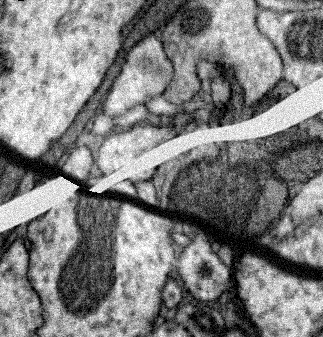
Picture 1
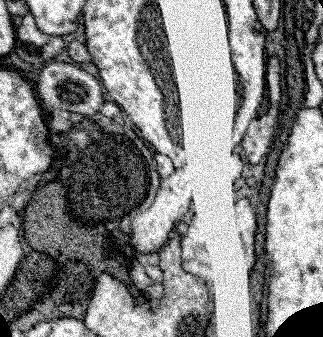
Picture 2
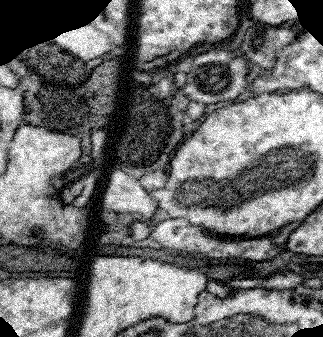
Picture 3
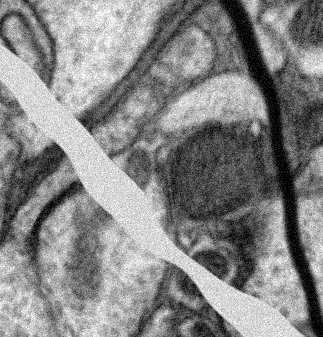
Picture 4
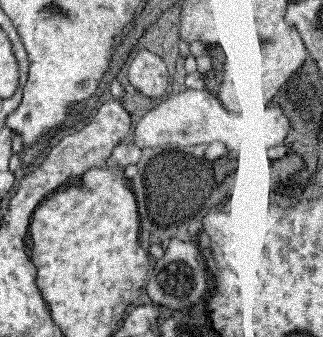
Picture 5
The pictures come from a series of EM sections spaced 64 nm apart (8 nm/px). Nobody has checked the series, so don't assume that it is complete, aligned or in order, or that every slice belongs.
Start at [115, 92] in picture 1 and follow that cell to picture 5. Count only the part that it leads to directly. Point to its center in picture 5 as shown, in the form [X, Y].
[149, 72]

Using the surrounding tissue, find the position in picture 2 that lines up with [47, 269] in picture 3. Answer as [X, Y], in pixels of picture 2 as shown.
[257, 312]

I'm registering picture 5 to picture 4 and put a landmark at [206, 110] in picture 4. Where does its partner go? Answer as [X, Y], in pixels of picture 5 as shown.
[166, 132]

